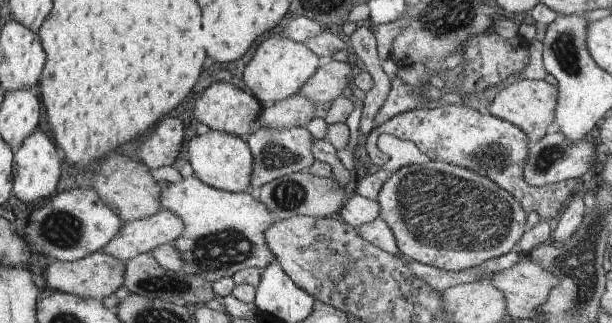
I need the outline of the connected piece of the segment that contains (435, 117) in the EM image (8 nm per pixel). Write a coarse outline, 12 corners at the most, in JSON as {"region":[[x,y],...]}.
{"region":[[463,104],[416,108],[367,134],[382,133],[430,160],[496,180],[526,215],[556,224],[584,189],[522,180],[530,142],[508,121]]}

